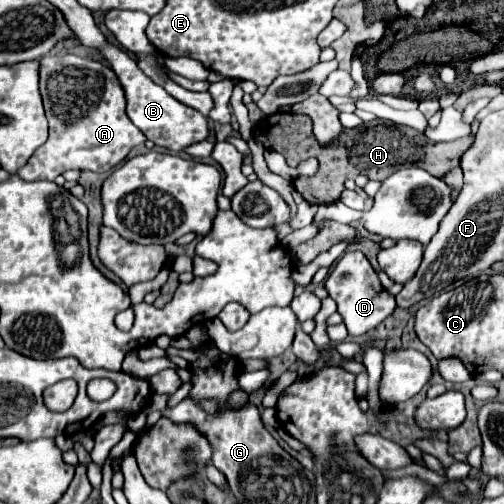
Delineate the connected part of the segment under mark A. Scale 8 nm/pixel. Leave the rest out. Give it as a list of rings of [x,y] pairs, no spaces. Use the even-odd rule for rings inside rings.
[[[74,54],[42,58],[40,94],[50,122],[50,136],[18,172],[24,180],[54,181],[64,170],[72,168],[108,172],[118,166],[134,146],[146,142],[146,136],[126,116],[126,98],[120,80],[110,66],[98,60]]]

